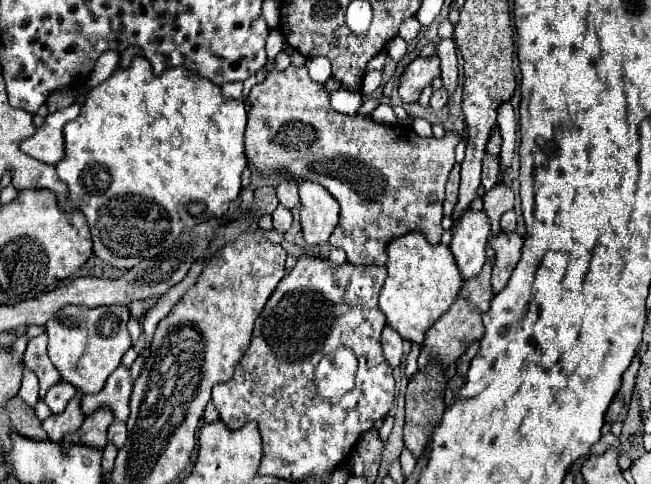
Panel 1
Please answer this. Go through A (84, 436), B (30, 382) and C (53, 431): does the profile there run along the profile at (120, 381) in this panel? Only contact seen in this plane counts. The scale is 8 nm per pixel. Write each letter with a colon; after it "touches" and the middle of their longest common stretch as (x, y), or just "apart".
A: touches (103, 408)
B: apart
C: touches (80, 407)

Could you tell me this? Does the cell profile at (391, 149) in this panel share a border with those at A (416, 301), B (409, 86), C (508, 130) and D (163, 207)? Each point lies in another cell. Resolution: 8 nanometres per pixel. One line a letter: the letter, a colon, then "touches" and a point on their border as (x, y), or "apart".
A: touches (402, 235)
B: apart
C: apart
D: touches (244, 133)

